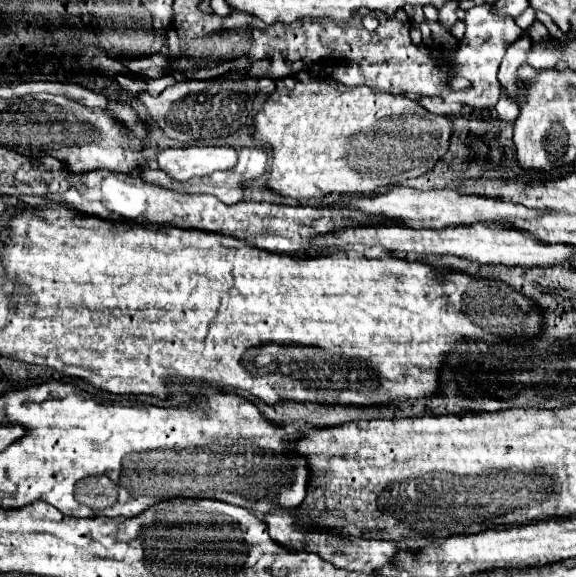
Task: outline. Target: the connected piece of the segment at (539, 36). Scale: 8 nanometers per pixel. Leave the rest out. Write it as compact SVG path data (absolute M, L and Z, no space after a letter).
M534 21L524 33L528 33L534 43L540 43L542 39L548 39L548 29L540 21Z

